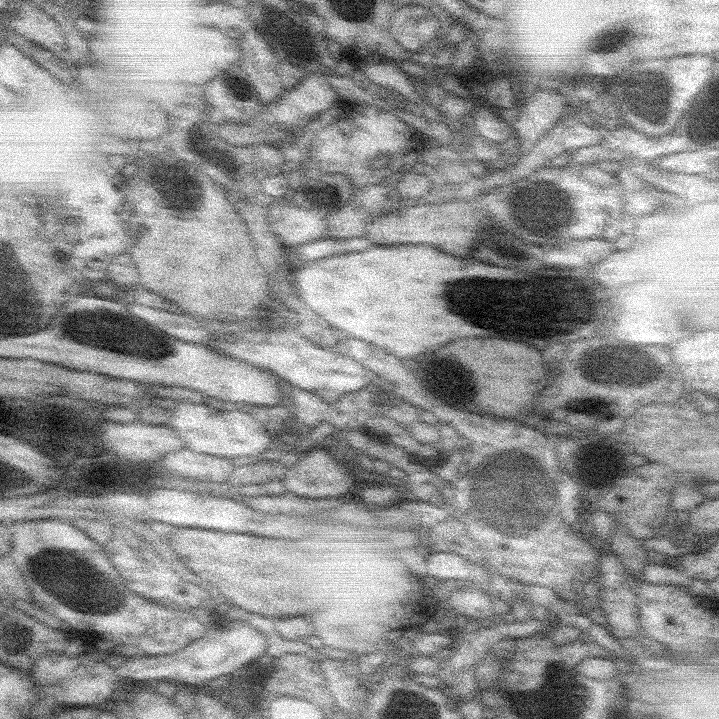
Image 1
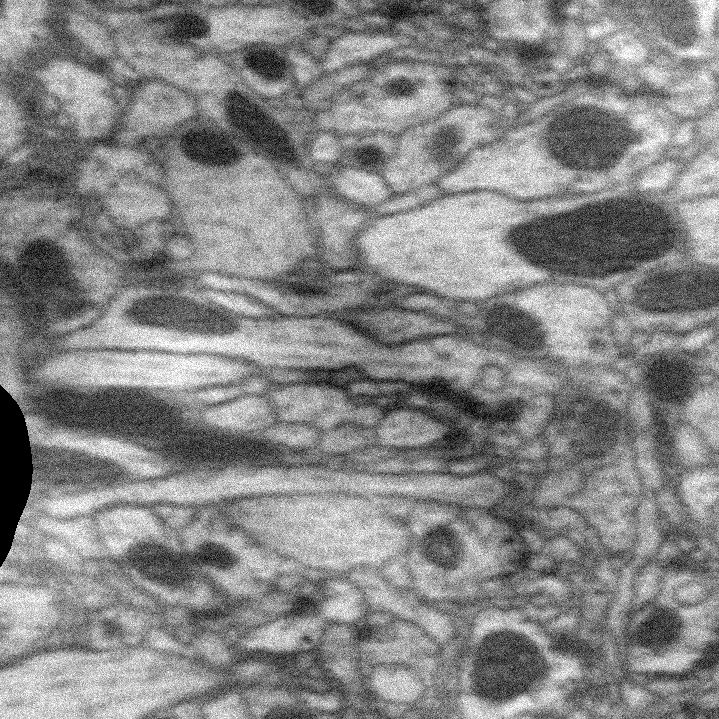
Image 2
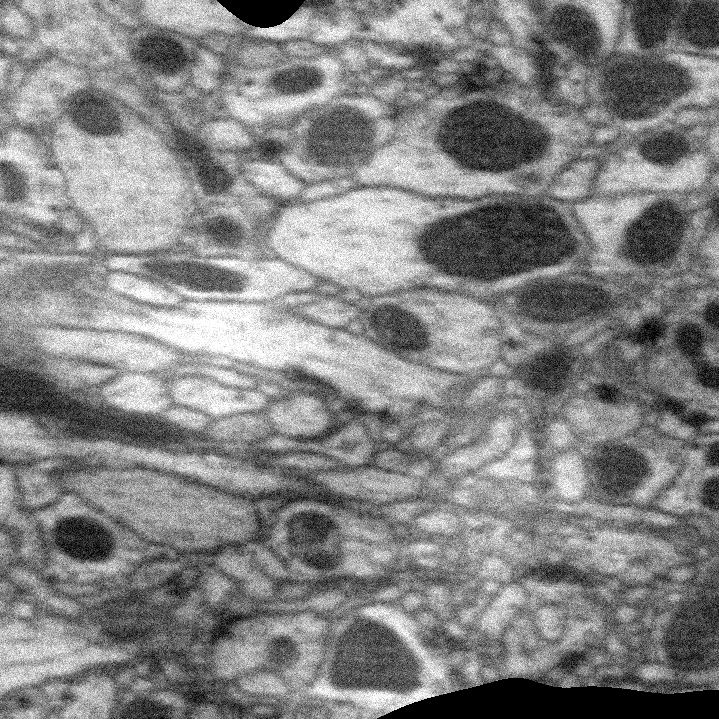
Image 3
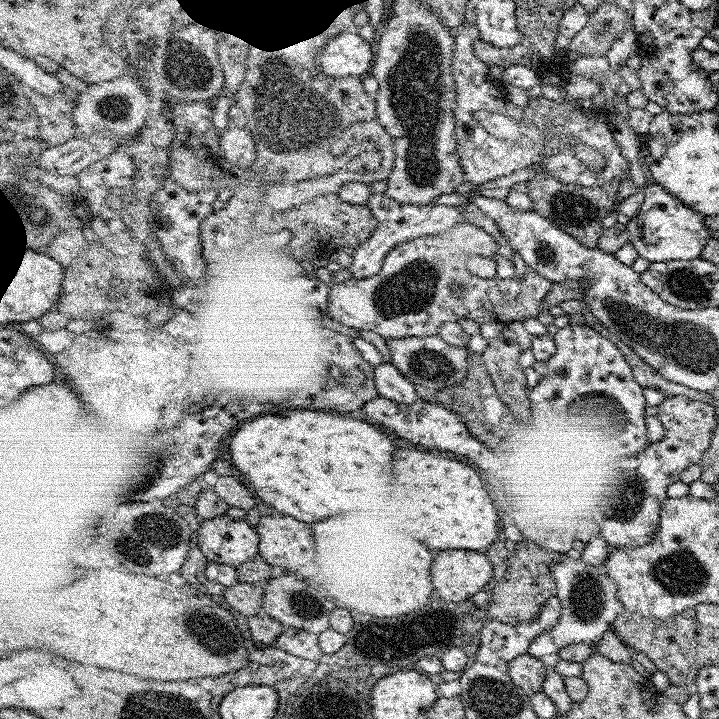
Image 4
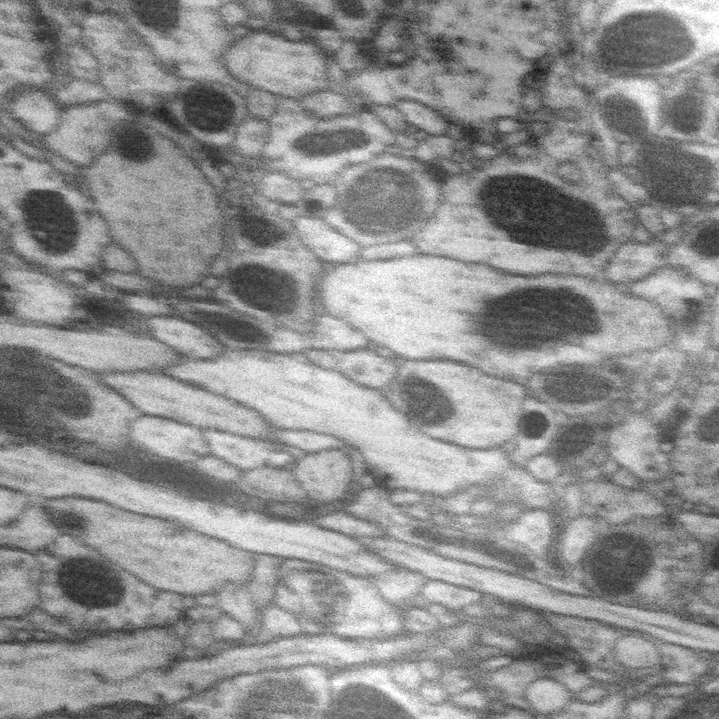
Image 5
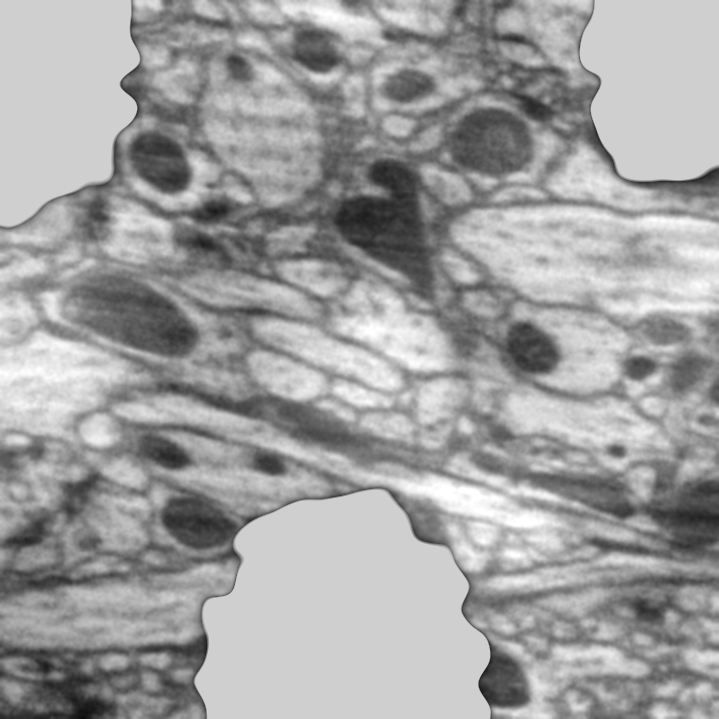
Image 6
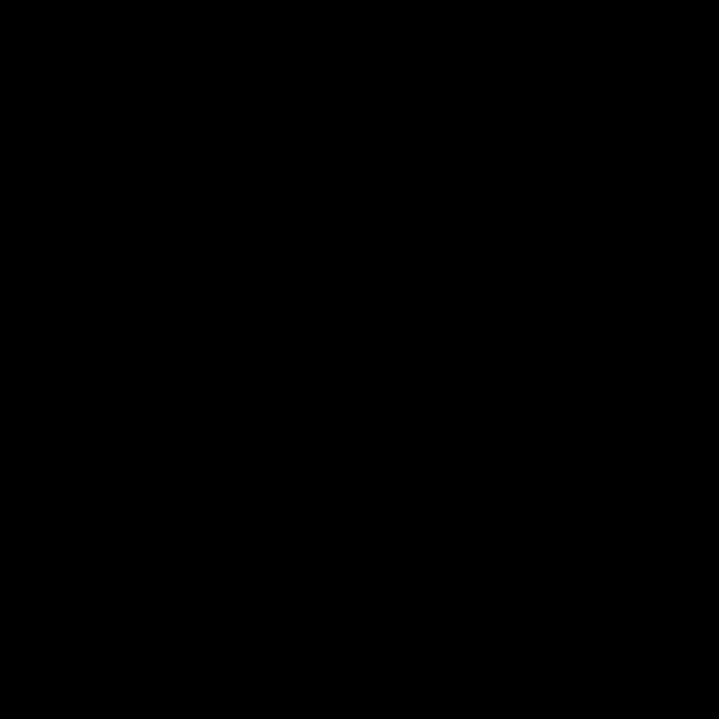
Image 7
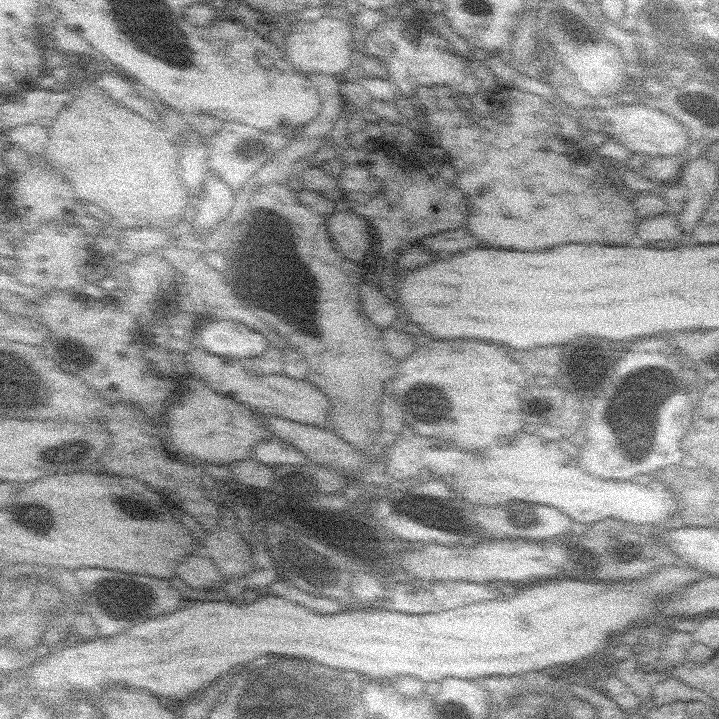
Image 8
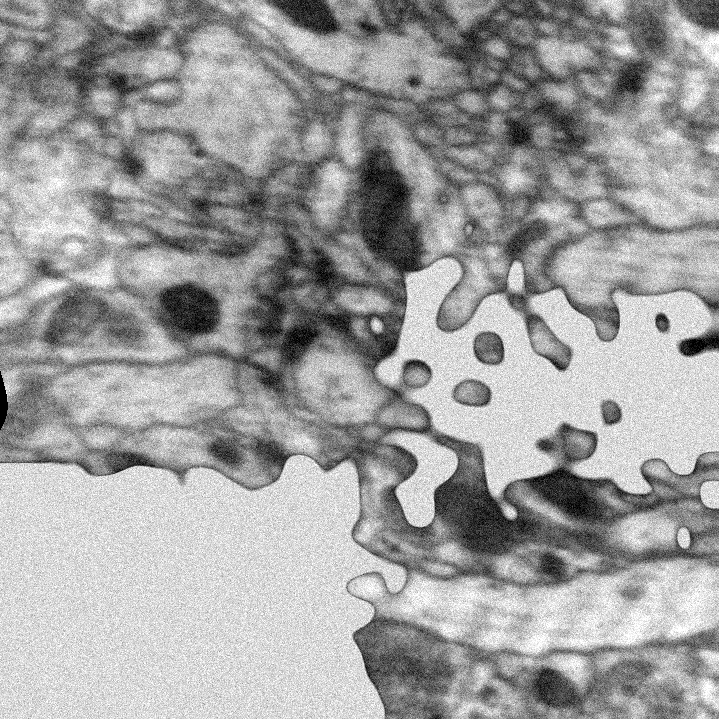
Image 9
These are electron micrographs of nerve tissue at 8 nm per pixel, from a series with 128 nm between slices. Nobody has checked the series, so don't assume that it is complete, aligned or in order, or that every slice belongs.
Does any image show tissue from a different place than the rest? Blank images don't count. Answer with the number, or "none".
4

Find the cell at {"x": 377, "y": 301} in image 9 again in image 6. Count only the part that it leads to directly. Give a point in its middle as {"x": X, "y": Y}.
{"x": 324, "y": 278}

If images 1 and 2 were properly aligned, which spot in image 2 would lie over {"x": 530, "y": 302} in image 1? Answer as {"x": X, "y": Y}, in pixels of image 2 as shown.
{"x": 582, "y": 236}

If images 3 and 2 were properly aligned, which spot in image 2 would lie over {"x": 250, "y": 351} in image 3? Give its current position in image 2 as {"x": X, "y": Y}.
{"x": 369, "y": 363}

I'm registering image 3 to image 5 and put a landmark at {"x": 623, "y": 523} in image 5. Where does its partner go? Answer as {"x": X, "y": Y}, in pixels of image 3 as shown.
{"x": 611, "y": 437}

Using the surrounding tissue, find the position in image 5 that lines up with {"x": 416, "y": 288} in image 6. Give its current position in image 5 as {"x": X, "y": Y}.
{"x": 313, "y": 349}

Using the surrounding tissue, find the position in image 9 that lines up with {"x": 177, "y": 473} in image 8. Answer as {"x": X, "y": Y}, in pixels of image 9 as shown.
{"x": 288, "y": 432}

